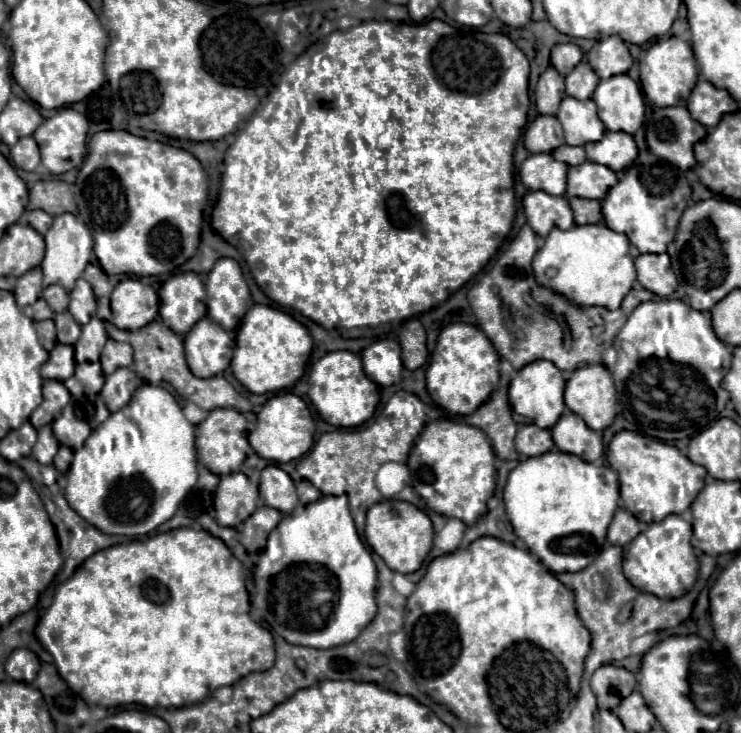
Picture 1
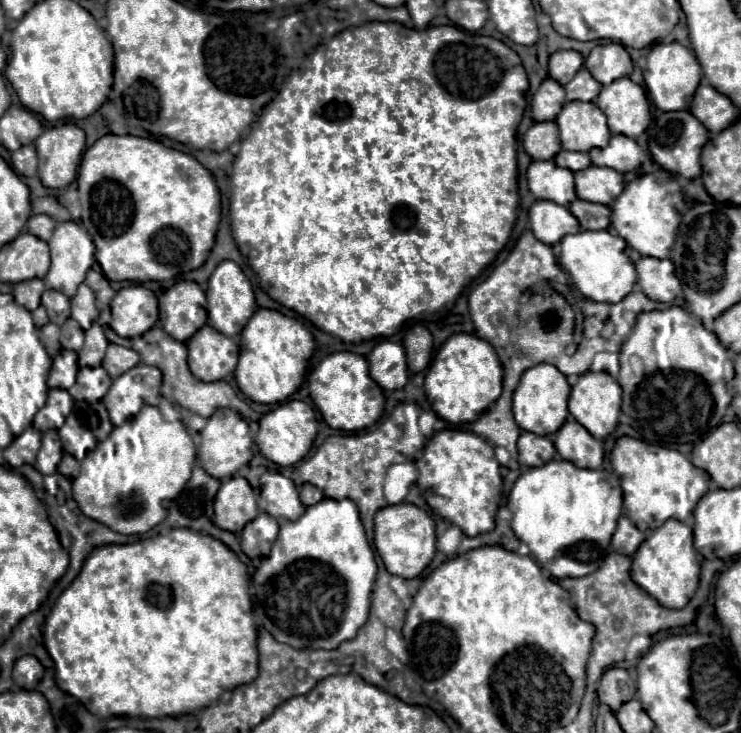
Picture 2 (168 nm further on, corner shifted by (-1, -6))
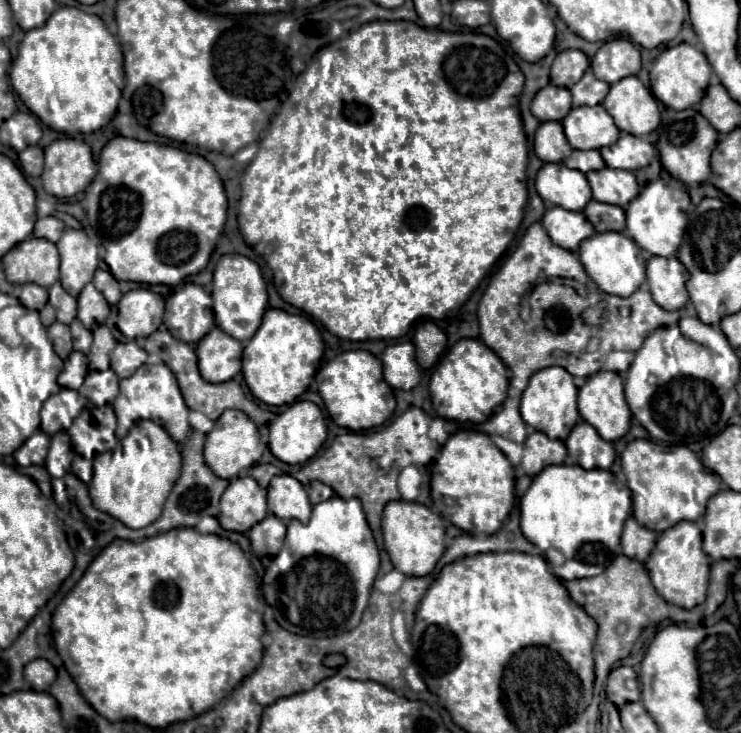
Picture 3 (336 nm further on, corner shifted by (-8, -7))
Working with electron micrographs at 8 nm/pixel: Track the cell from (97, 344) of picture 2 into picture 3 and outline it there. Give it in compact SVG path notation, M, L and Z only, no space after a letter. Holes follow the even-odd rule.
M100 325L94 331L94 343L88 353L90 367L98 369L98 371L106 371L110 367L110 353L114 347L116 347L116 341L114 341L110 329L106 325Z

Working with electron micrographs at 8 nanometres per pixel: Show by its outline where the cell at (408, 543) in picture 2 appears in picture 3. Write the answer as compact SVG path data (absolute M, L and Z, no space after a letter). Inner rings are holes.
M392 501L388 507L384 507L382 515L382 535L384 535L384 547L390 555L392 565L412 577L424 577L428 575L438 559L444 553L444 519L428 509L422 503L416 501Z

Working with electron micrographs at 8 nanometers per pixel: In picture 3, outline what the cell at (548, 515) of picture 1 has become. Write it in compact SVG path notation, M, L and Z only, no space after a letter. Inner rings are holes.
M548 465L532 479L532 485L528 487L528 491L520 501L520 513L522 513L520 527L524 537L530 543L534 543L540 551L554 547L564 553L566 563L554 569L556 577L564 581L594 577L600 575L610 565L610 561L620 553L620 531L624 527L624 519L630 515L630 507L632 507L632 493L628 491L626 485L620 485L610 471L604 469L586 471L580 465Z

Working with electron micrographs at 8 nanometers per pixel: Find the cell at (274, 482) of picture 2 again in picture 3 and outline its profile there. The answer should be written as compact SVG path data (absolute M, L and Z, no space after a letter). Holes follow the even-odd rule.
M276 475L268 485L268 509L284 521L298 519L308 523L312 505L298 479L290 475Z

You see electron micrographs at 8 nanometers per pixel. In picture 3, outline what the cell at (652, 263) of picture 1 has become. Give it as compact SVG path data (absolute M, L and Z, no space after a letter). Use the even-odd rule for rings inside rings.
M652 257L648 261L648 267L646 267L646 281L648 281L648 287L650 287L650 293L654 297L654 301L664 307L666 311L678 311L686 305L688 301L688 291L686 291L686 279L688 279L688 271L686 267L676 259L676 257Z

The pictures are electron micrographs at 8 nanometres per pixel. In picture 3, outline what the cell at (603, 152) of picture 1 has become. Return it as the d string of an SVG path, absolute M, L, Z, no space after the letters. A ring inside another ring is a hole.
M622 133L612 147L602 147L600 153L608 167L634 171L634 169L646 167L654 159L656 149L652 143L648 143L642 137Z

